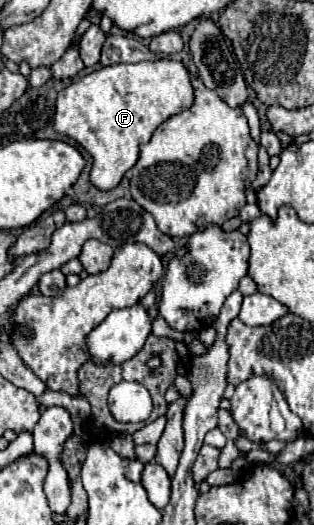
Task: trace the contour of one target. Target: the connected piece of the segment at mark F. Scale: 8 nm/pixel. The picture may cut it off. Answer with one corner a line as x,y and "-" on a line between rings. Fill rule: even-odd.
158,58
152,62
140,62
140,64
116,64
116,66
98,68
92,74
86,74
78,82
72,82
70,86
58,92
54,128
60,134
74,138
78,144
82,144
92,154
94,158
94,166
90,172
92,184
100,190
112,190
120,184
122,176
136,164
138,146
148,142
152,132
166,118
188,110
192,104
194,104
192,78
182,60

